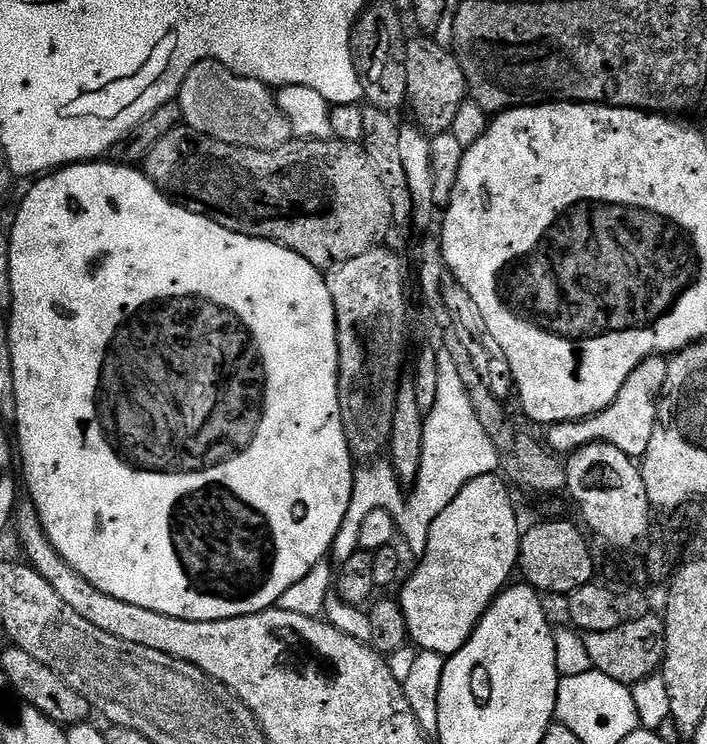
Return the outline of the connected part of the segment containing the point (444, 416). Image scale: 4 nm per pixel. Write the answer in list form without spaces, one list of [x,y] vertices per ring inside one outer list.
[[[442,370],[438,374],[438,396],[433,408],[424,418],[424,441],[422,442],[422,466],[411,489],[412,497],[404,501],[405,485],[396,477],[391,463],[372,462],[355,473],[352,481],[352,497],[350,510],[346,510],[346,518],[338,530],[332,543],[331,559],[337,562],[349,560],[358,551],[358,530],[366,514],[373,510],[386,510],[396,523],[397,533],[408,543],[408,548],[415,554],[422,554],[428,545],[428,528],[458,498],[458,494],[467,484],[483,481],[484,476],[494,473],[500,466],[500,455],[494,450],[494,442],[482,430],[482,422],[478,422],[478,414],[474,414],[474,406],[470,406],[470,398],[466,386],[462,386],[462,378],[454,370]]]

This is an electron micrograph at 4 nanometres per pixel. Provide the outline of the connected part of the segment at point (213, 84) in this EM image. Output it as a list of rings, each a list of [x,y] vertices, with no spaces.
[[[203,60],[193,66],[182,82],[178,103],[184,115],[184,124],[193,132],[201,132],[203,136],[226,142],[230,146],[278,150],[294,139],[290,122],[286,114],[282,114],[273,89],[262,82],[231,72],[217,60]]]

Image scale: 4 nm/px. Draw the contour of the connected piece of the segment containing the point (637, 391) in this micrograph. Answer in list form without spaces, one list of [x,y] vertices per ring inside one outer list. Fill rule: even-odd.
[[[651,356],[643,360],[626,378],[622,390],[618,390],[618,398],[606,410],[587,416],[585,420],[574,420],[566,424],[553,424],[547,429],[546,444],[553,453],[571,454],[587,444],[609,444],[618,446],[622,454],[633,458],[643,458],[646,446],[650,446],[650,438],[656,429],[656,413],[660,402],[660,392],[666,386],[666,370],[668,360],[663,356]]]

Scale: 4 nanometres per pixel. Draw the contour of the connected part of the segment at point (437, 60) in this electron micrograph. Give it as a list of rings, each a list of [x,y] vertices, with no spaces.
[[[419,38],[420,40],[409,39],[404,53],[406,54],[406,82],[408,83],[407,107],[412,108],[415,123],[419,124],[429,137],[440,136],[443,132],[450,132],[454,126],[454,117],[458,110],[469,99],[468,83],[462,74],[462,66],[458,62],[455,52],[451,47],[439,44],[436,38]]]

